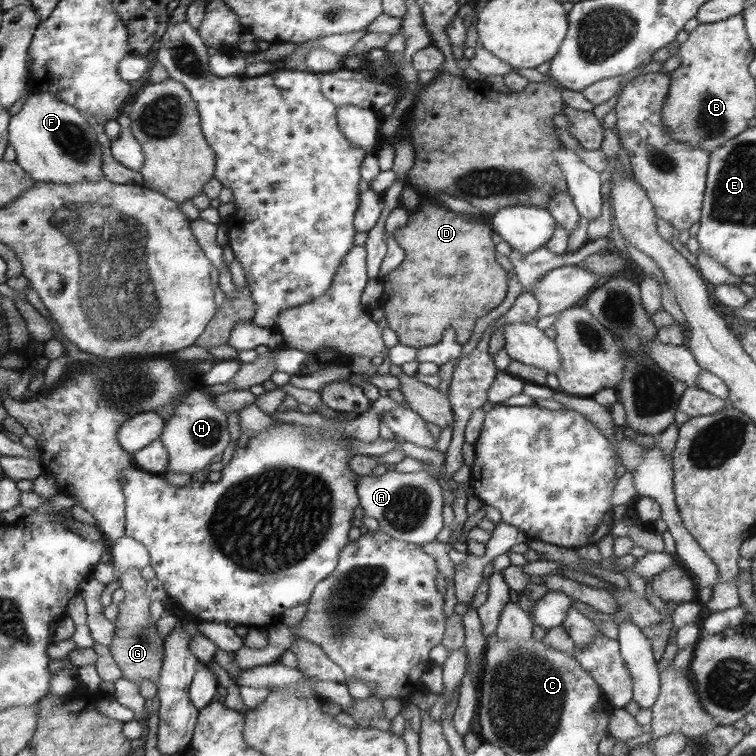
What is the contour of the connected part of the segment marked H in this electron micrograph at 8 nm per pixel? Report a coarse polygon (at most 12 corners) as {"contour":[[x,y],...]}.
{"contour":[[191,388],[164,421],[166,472],[192,476],[227,446],[225,412]]}

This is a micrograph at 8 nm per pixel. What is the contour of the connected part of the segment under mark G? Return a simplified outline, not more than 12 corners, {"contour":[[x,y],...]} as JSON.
{"contour":[[139,569],[119,577],[124,596],[108,652],[121,678],[156,682],[163,642],[149,622]]}

